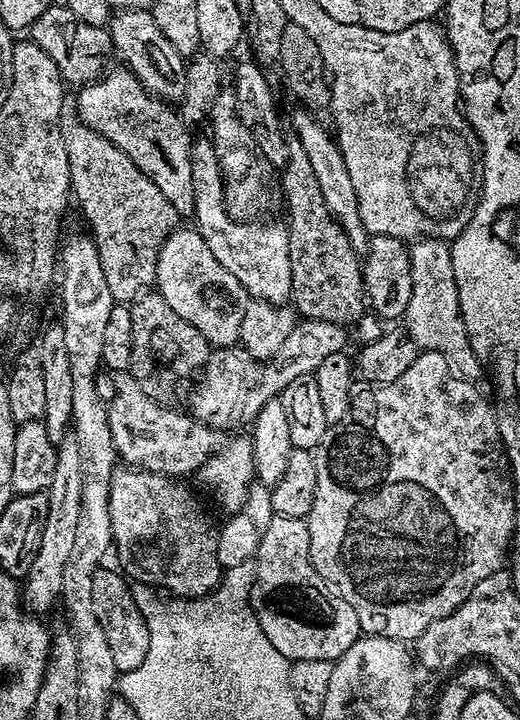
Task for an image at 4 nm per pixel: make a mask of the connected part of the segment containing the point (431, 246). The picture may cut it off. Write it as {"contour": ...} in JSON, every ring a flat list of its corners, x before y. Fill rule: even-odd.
{"contour":[[416,238,411,241,408,253,412,290,402,317,403,331,414,338,417,349,442,354,442,358,450,362,459,376,473,382,479,381,482,365,466,334,466,322,458,302,458,282,454,282,454,258,449,241]]}

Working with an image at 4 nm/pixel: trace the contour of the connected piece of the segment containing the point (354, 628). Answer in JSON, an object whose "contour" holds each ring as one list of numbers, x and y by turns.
{"contour":[[278,515,272,517,266,532,260,534,260,545,254,563,256,577,250,589,252,610,266,638,270,638,274,650,281,652,289,662,306,658,322,658,335,662,360,639,360,623,354,610,350,610,350,602,339,596,320,577,318,570,314,570,310,554,310,530,304,520]]}

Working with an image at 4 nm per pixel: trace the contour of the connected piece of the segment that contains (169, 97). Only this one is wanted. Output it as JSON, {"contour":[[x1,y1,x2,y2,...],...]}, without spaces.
{"contour":[[129,8,117,11,109,19,108,33,112,39,115,55,121,56,123,67,127,68,142,82,142,86,151,96,158,97,165,102,183,101,186,94,186,60,174,50,174,46,158,30,158,22,154,22,151,11,130,10]]}

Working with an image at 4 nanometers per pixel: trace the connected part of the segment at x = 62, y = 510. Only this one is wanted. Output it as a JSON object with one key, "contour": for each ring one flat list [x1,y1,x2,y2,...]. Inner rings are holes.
{"contour":[[75,435,65,436,56,449,56,473,54,482,49,486,48,501,50,510,42,530,42,542,34,566,22,580,22,600,33,613,44,614,53,603,59,601,62,590,62,573,74,547,74,533,78,527,78,510,82,510,82,457,78,454]]}

